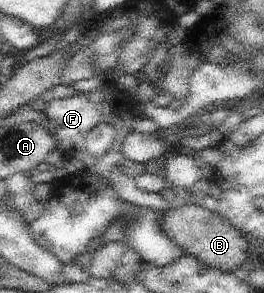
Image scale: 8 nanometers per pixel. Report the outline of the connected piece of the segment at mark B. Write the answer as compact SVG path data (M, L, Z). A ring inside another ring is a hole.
M188 203L184 207L172 209L162 215L164 233L182 248L185 254L195 257L209 268L223 272L235 272L246 267L248 260L248 242L231 223L227 222L218 212L212 213L201 204Z

